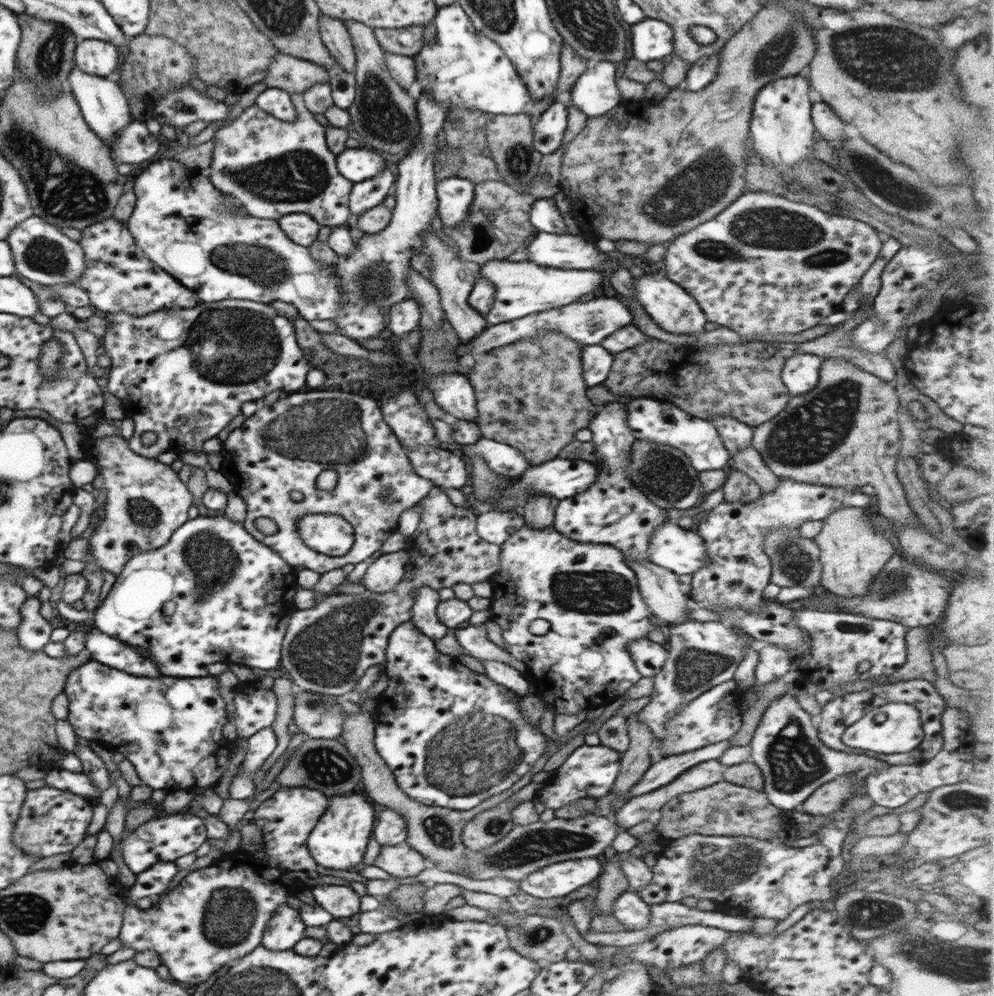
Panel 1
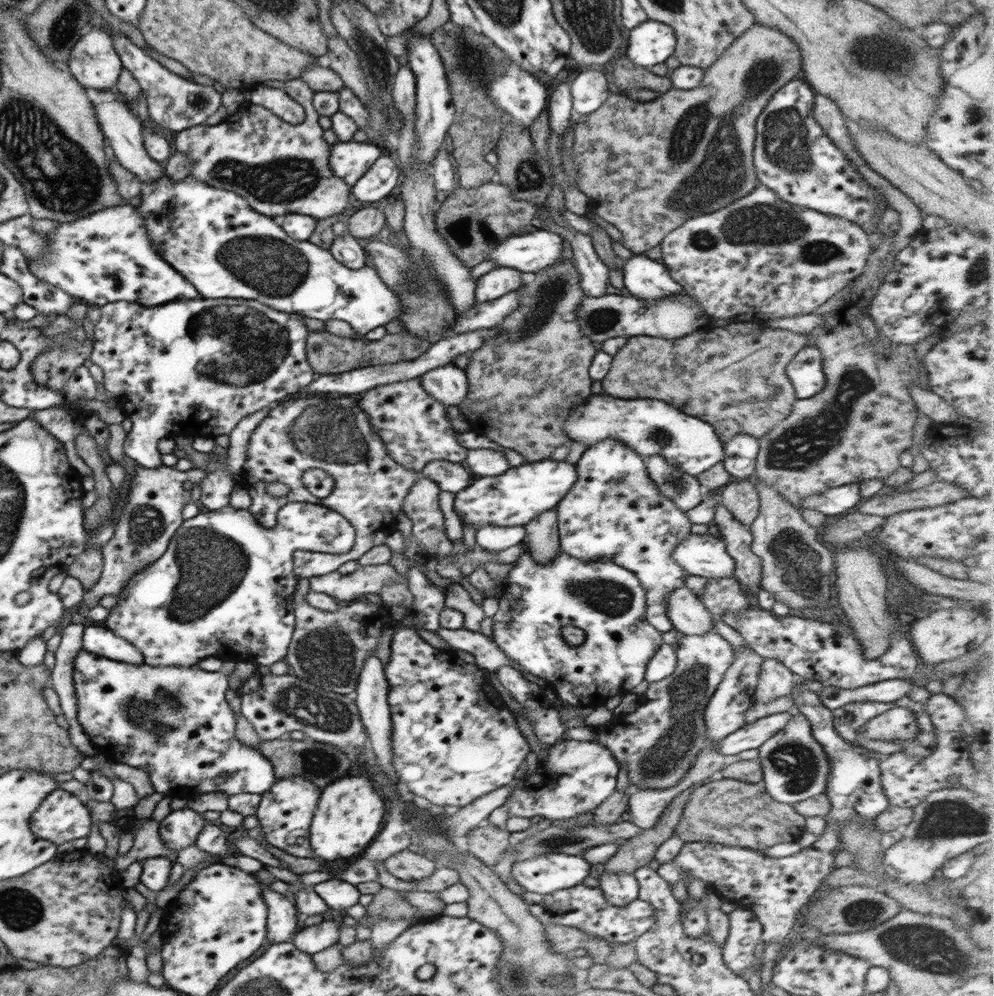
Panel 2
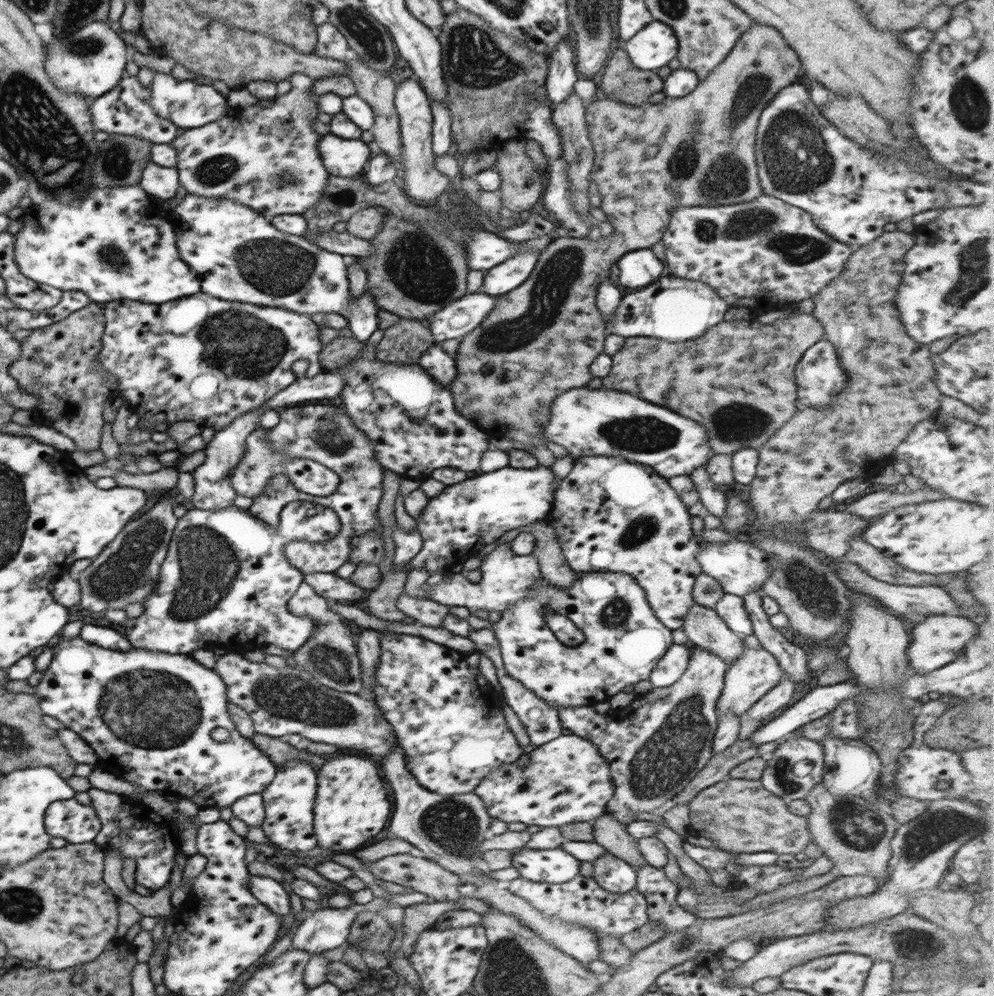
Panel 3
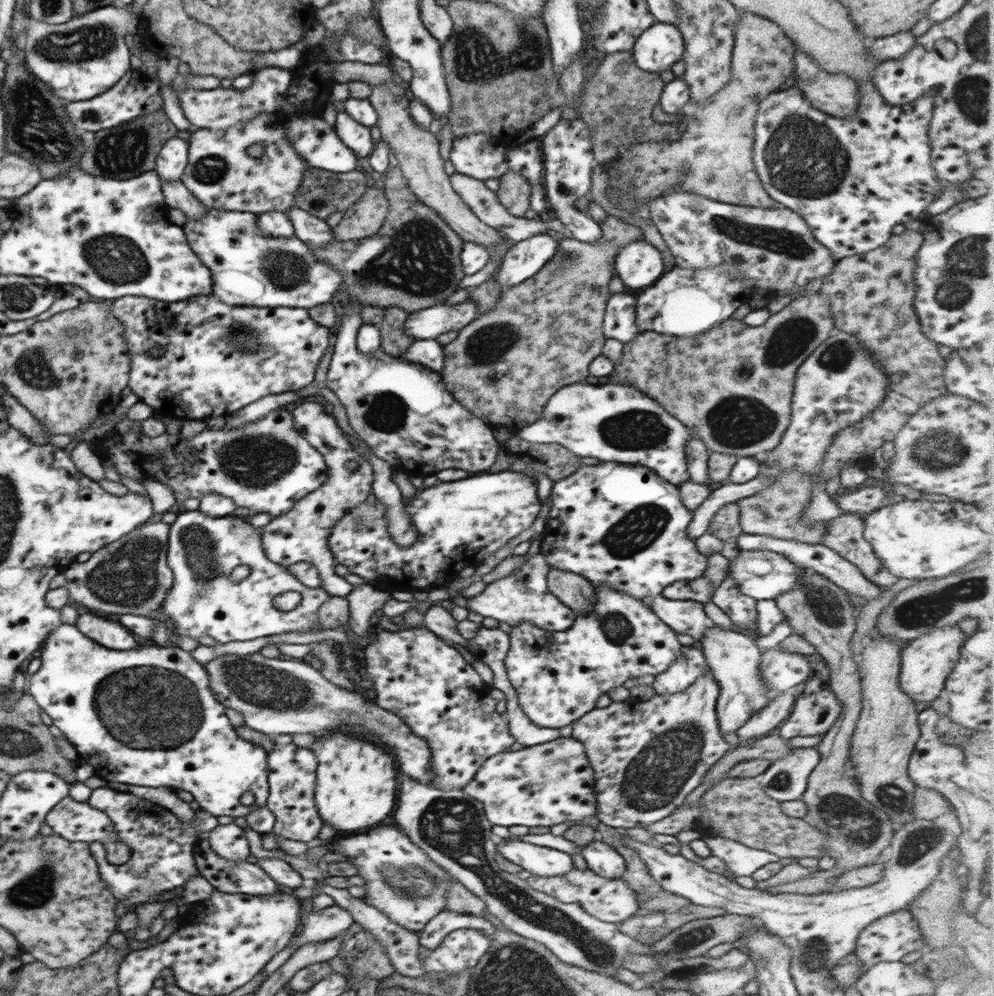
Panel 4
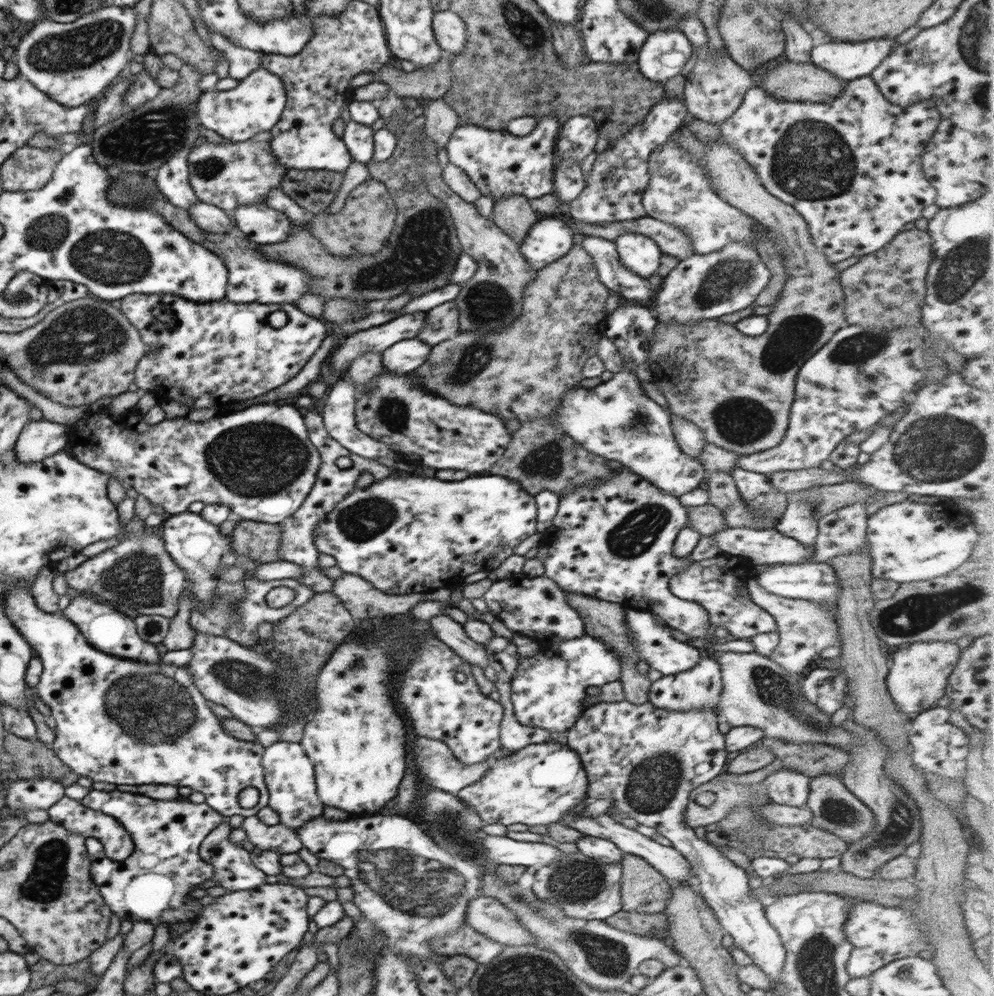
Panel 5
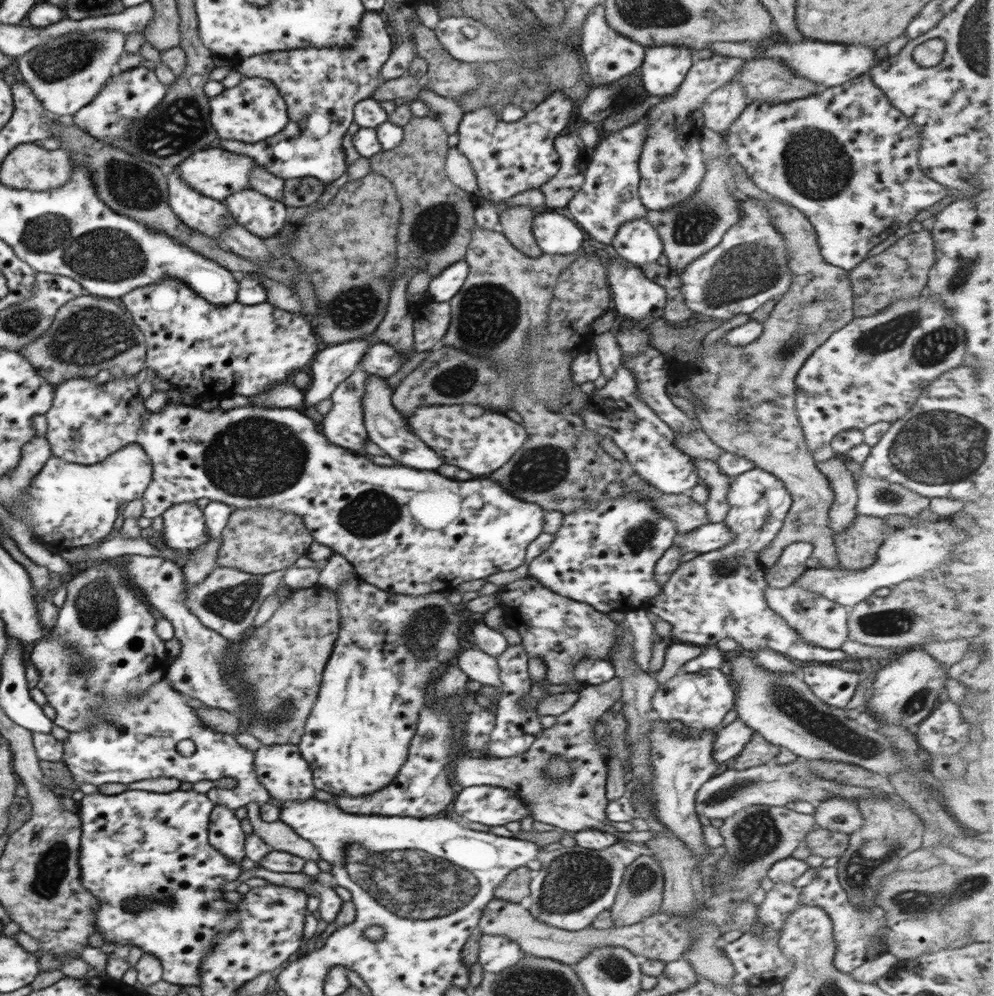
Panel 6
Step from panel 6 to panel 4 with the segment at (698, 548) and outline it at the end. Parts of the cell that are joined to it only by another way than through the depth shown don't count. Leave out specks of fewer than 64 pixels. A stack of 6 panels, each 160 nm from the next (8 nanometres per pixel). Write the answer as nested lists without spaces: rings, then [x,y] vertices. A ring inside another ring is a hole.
[[[742,533],[737,537],[737,548],[740,552],[752,552],[752,550],[766,550],[766,552],[776,552],[786,556],[796,567],[810,570],[825,576],[828,580],[834,582],[847,590],[849,595],[860,596],[867,601],[878,598],[882,594],[883,588],[875,585],[868,580],[854,564],[848,562],[834,553],[824,544],[808,544],[807,542],[796,542],[795,540],[784,540],[783,538],[774,538],[773,536],[756,536],[755,534]]]

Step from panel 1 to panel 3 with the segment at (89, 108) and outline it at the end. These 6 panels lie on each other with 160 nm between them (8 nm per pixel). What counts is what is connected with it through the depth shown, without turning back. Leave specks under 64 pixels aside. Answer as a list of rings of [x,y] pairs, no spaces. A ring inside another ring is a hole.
[[[151,160],[143,168],[139,184],[151,197],[166,201],[178,192],[179,172],[177,167],[158,166]]]

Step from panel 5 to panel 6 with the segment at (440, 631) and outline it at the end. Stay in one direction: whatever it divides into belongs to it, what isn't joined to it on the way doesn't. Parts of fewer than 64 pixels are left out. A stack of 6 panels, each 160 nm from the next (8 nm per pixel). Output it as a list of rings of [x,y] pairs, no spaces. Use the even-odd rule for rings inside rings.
[[[462,648],[457,654],[456,665],[467,674],[469,680],[501,686],[497,659],[479,648]]]

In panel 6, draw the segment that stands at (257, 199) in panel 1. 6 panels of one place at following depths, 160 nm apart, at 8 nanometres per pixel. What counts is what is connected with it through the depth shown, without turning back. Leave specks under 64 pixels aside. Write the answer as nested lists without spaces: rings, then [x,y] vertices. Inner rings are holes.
[[[210,147],[188,156],[176,170],[189,187],[195,188],[204,196],[224,202],[235,192],[251,188],[251,172],[255,166],[255,160],[249,156],[230,152],[222,147]]]

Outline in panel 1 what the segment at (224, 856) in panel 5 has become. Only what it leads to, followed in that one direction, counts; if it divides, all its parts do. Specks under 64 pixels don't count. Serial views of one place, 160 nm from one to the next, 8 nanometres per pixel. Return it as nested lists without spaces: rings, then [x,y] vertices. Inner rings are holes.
[[[282,905],[266,924],[261,946],[274,952],[291,950],[306,937],[305,929],[298,910]]]

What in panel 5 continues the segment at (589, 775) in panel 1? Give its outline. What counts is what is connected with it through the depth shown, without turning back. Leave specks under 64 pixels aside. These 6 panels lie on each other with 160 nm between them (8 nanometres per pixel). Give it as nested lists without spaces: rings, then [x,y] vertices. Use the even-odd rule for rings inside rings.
[[[554,740],[528,745],[513,754],[500,753],[487,773],[476,782],[461,788],[456,796],[476,809],[481,819],[487,824],[526,824],[526,826],[540,826],[540,824],[554,824],[562,822],[575,806],[585,800],[589,780],[583,767],[580,755],[568,745]]]

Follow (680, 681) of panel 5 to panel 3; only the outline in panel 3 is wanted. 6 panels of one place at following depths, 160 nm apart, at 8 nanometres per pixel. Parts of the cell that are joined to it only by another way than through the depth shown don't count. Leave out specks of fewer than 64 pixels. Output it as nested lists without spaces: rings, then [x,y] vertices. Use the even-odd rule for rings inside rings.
[[[672,643],[662,655],[654,670],[650,673],[649,681],[657,688],[670,686],[677,681],[686,670],[691,655],[691,645]]]

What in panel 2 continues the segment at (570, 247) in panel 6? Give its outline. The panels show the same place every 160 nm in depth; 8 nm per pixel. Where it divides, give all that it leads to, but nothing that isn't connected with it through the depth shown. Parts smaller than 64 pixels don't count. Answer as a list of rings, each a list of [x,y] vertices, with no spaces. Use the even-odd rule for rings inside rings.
[[[496,267],[477,278],[475,300],[484,304],[522,287],[522,272],[515,268]]]

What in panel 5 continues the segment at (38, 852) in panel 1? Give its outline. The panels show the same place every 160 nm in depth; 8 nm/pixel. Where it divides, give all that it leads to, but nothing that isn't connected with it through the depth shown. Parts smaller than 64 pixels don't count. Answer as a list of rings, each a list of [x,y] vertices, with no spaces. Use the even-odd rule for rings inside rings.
[[[64,795],[47,812],[49,814],[49,820],[63,826],[66,830],[80,834],[84,838],[95,838],[99,840],[102,843],[104,854],[110,860],[122,862],[134,852],[135,846],[132,837],[116,818],[103,812],[92,810],[84,806],[79,800],[72,800],[72,798]]]

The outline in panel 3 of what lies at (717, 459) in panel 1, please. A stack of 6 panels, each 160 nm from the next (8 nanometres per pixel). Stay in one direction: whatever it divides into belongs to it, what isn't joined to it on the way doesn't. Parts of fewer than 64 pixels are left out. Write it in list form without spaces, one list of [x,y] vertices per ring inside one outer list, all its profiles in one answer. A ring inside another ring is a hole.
[[[588,387],[571,388],[553,400],[548,424],[542,433],[543,444],[562,446],[569,455],[578,460],[584,456],[620,456],[628,462],[642,464],[655,470],[666,480],[672,476],[690,475],[700,467],[704,467],[714,456],[712,448],[708,446],[708,434],[703,428],[690,420],[680,416],[672,409],[662,408],[652,401],[640,400],[629,392],[618,392],[616,389],[588,389]]]

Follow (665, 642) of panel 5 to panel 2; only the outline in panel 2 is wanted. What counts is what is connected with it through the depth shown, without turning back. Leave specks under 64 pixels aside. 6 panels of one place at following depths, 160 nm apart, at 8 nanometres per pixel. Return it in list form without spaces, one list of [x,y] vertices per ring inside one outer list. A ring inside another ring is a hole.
[[[528,548],[524,554],[520,554],[520,558],[512,566],[514,568],[507,574],[507,580],[512,585],[508,585],[503,595],[497,598],[499,608],[493,616],[491,639],[506,653],[508,658],[519,664],[523,668],[523,671],[532,673],[545,687],[551,687],[556,695],[558,695],[558,699],[562,699],[562,701],[566,702],[566,705],[576,708],[591,707],[595,709],[600,705],[606,705],[608,699],[616,695],[627,694],[631,688],[638,686],[645,679],[646,665],[653,657],[653,654],[657,652],[658,647],[663,643],[662,632],[656,630],[645,617],[647,613],[647,590],[643,587],[643,584],[640,584],[638,577],[633,572],[626,570],[626,568],[620,568],[618,564],[614,564],[610,560],[594,560],[594,562],[576,560],[576,558],[572,558],[572,556],[564,554],[561,551],[556,554],[556,558],[548,566],[542,566],[536,560],[532,560]],[[565,626],[575,626],[585,632],[586,639],[584,639],[584,642],[580,646],[569,645],[563,639],[561,629]]]

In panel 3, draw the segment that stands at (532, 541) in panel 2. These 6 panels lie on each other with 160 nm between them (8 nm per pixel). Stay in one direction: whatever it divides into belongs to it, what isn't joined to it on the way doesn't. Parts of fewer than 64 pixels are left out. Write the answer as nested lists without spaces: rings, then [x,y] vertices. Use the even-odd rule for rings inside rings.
[[[544,519],[526,527],[520,527],[518,532],[529,532],[534,535],[534,552],[531,556],[536,557],[543,579],[561,589],[567,589],[572,583],[575,583],[577,572],[568,567],[559,540],[556,538],[555,528],[548,520]]]

